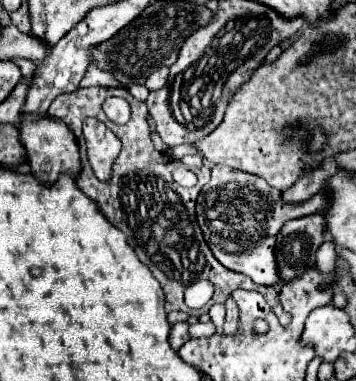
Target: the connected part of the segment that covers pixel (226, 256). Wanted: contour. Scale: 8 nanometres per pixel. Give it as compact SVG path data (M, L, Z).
M216 165L212 167L212 179L198 195L196 213L210 251L226 269L248 275L256 285L276 285L280 283L280 275L276 273L274 247L282 225L290 219L326 211L328 201L330 193L324 189L324 193L316 193L304 203L286 203L282 193L262 177Z

